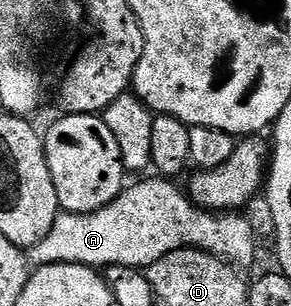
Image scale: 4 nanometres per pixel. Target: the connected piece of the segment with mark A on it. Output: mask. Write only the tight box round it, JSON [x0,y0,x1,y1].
[28,175,254,270]

